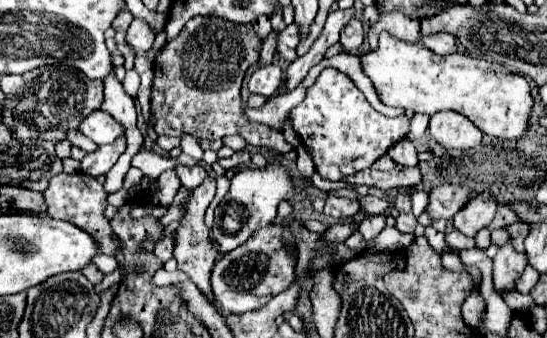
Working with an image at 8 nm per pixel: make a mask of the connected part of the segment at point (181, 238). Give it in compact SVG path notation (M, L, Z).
M205 177L205 181L199 187L195 187L193 191L189 191L185 207L183 207L183 217L179 221L179 227L173 233L173 237L175 237L173 255L175 255L177 263L179 263L179 271L187 273L191 277L191 281L195 281L195 285L207 295L209 301L211 301L209 277L211 277L211 269L213 269L213 263L215 263L215 259L217 259L219 253L211 245L209 229L203 223L203 217L205 217L205 209L209 207L209 203L211 203L213 197L215 197L215 177Z

